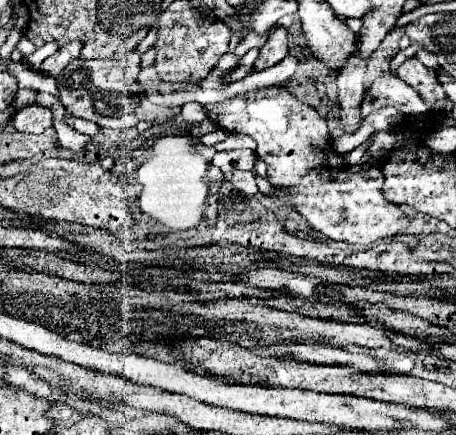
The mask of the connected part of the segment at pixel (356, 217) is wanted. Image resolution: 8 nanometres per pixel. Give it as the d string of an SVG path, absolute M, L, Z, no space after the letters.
M228 51L226 55L222 55L222 59L218 61L216 69L204 77L202 81L188 85L188 83L166 83L160 81L158 75L154 73L154 67L144 67L138 75L138 81L144 87L144 93L152 97L152 101L156 105L168 105L168 107L180 107L188 101L196 101L200 105L206 107L208 111L208 119L214 121L216 125L232 131L232 133L246 133L250 137L254 137L254 141L258 143L258 155L260 159L268 165L268 179L274 187L288 187L296 193L296 197L292 195L284 195L286 205L294 207L298 213L302 213L310 227L316 231L322 231L322 235L326 239L336 239L336 241L348 241L348 243L356 243L356 245L370 245L378 239L386 239L392 237L396 233L404 233L408 227L408 219L406 215L398 209L398 205L386 201L380 193L382 187L382 173L378 167L370 169L370 173L344 173L342 169L346 167L342 157L338 157L334 153L334 149L330 148L330 133L326 127L326 121L316 113L314 107L302 103L294 93L288 91L286 85L272 85L266 89L258 89L253 95L244 95L244 97L232 97L232 99L222 99L226 87L230 85L230 73L238 67L238 59L232 51Z

